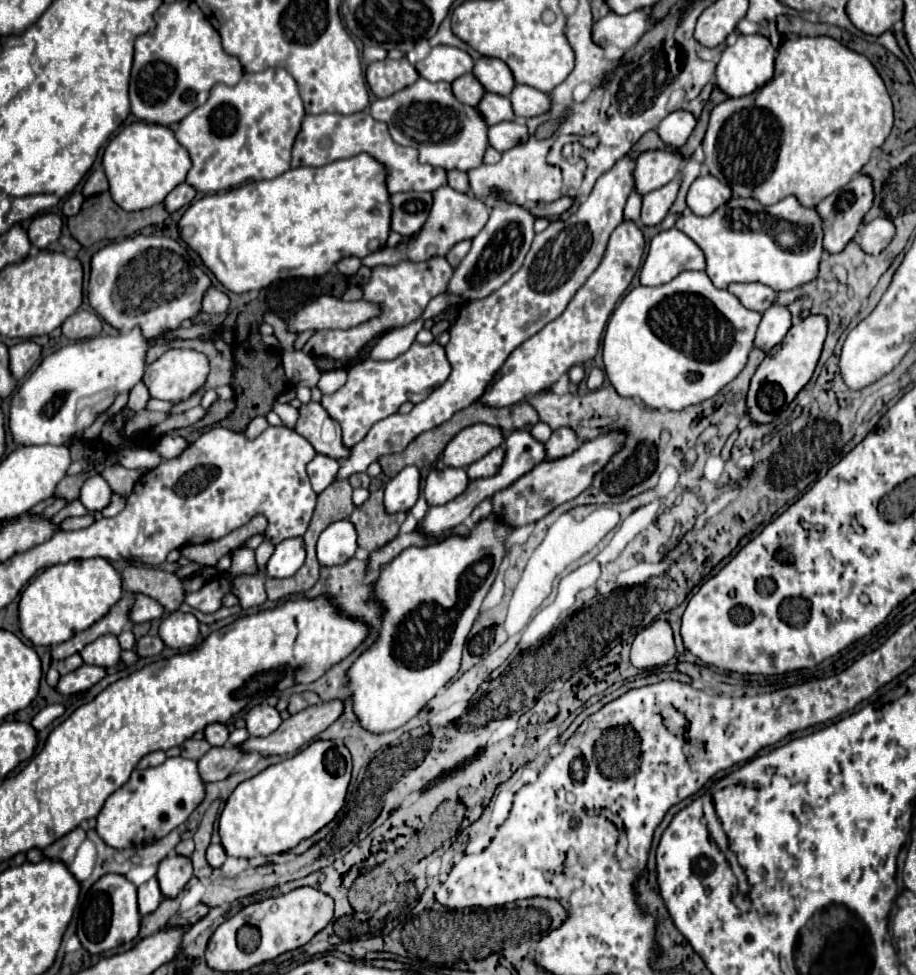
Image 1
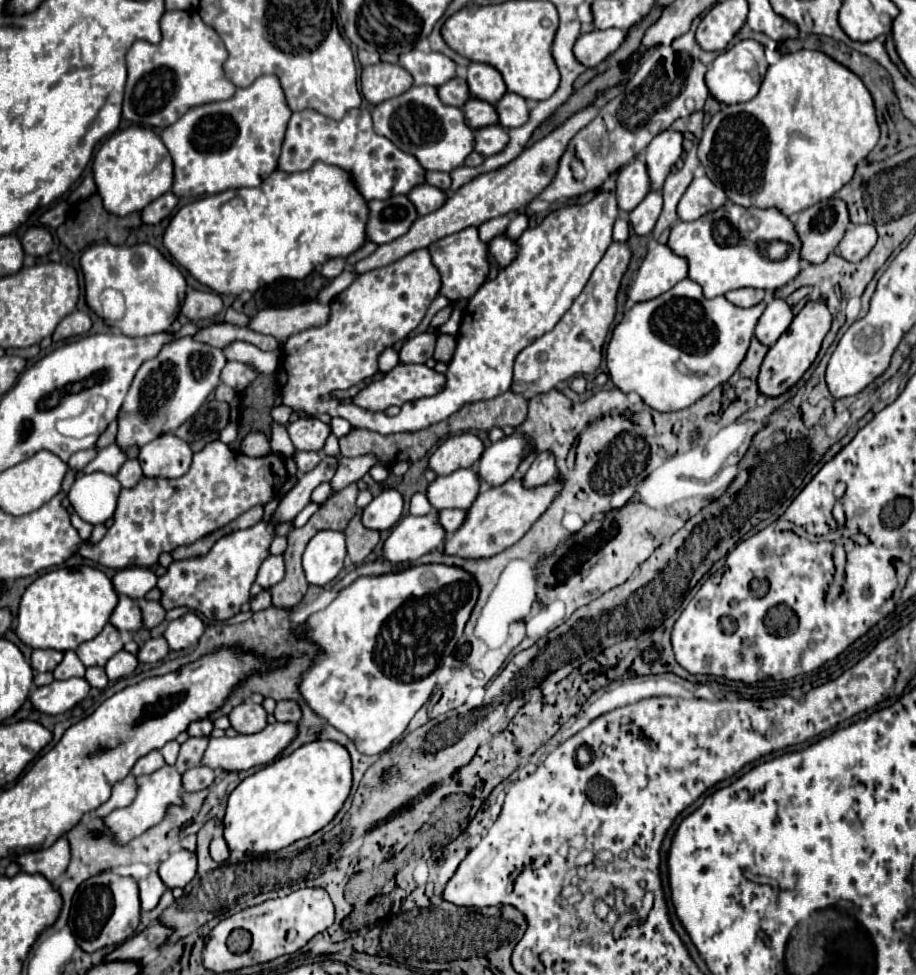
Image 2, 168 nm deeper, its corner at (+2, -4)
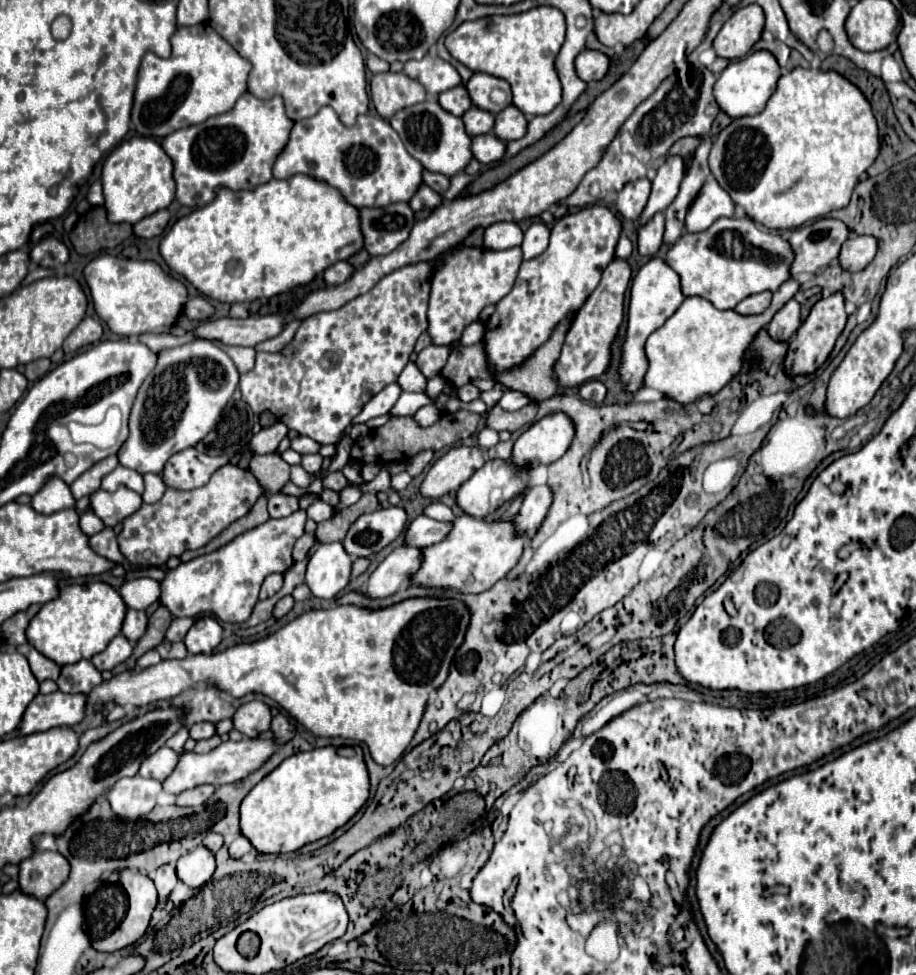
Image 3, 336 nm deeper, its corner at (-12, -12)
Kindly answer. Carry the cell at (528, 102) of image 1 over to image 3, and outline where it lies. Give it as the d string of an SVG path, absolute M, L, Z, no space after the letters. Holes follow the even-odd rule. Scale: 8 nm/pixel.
M508 106L496 114L494 132L504 142L518 140L520 136L524 136L524 132L528 132L528 120L516 106Z

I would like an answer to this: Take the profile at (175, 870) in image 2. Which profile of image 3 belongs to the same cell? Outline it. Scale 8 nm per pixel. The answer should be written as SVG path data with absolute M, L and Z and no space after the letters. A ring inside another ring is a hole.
M198 846L194 852L190 852L178 860L176 874L186 886L200 888L212 878L214 868L216 868L214 854L208 852L204 846Z

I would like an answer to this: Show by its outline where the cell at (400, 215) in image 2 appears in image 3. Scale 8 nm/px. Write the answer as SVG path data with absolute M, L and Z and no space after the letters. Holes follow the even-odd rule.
M392 204L386 208L360 208L364 248L372 256L382 256L400 246L414 228L416 218L410 204Z

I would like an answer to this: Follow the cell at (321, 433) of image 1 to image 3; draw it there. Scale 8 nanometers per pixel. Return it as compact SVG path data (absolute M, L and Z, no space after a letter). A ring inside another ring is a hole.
M294 436L290 448L300 454L316 454L320 450L320 444L308 436Z

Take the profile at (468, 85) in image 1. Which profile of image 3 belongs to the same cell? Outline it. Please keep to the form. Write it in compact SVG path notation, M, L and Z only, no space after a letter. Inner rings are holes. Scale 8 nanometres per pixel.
M464 84L452 88L452 90L446 90L438 96L438 102L444 110L448 110L450 114L454 116L464 116L464 112L468 112L472 108L472 100L468 96L468 90Z

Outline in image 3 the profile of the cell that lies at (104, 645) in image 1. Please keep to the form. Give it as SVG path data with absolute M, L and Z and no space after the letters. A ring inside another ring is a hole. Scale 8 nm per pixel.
M118 634L118 636L108 644L108 648L106 648L104 652L100 652L100 654L96 654L96 656L92 658L92 664L94 664L100 672L112 670L112 668L116 668L118 664L126 662L126 660L132 656L132 650L134 650L134 646L126 640L126 636Z

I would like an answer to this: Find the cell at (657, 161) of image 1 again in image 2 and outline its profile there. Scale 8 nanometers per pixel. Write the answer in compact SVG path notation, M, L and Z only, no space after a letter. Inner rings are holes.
M642 158L630 162L618 172L616 200L620 210L632 212L648 192L650 192L650 180L646 176L646 164Z

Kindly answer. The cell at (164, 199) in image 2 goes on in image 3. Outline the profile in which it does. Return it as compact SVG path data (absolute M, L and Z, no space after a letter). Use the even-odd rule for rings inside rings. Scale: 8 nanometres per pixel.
M158 210L158 212L142 218L134 226L134 232L142 238L154 238L154 236L160 236L164 232L168 222L170 222L170 210Z

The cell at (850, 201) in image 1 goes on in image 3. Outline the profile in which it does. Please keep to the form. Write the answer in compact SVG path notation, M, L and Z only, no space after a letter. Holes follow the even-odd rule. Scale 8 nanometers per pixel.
M820 218L814 224L794 230L794 234L788 240L792 250L796 252L796 260L792 262L792 276L796 276L800 272L816 274L816 270L828 266L832 260L838 258L840 248L844 244L844 240L848 240L848 236L850 236L850 228L842 220L836 220L836 218Z

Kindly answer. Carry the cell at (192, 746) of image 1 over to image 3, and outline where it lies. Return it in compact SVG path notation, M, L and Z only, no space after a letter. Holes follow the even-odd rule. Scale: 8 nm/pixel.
M212 736L212 738L208 738L208 740L200 740L200 742L196 742L194 752L196 752L196 754L206 754L206 752L214 750L220 742L222 742L222 740L220 740L220 736Z

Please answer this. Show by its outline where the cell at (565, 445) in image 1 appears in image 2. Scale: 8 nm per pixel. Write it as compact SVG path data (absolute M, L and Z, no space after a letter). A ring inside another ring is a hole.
M542 452L536 456L532 466L528 468L522 482L524 482L524 488L538 488L538 486L550 484L554 478L556 478L554 456L550 456L548 452Z

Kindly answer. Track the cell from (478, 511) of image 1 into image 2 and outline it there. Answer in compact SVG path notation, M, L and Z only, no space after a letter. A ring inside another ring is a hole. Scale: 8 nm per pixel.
M440 510L438 512L438 524L444 528L444 532L458 530L458 524L466 518L466 510Z

